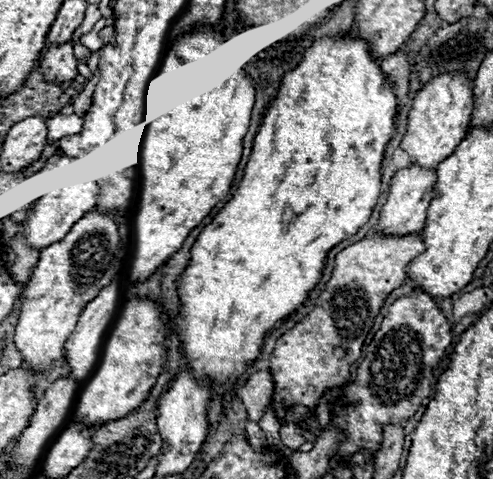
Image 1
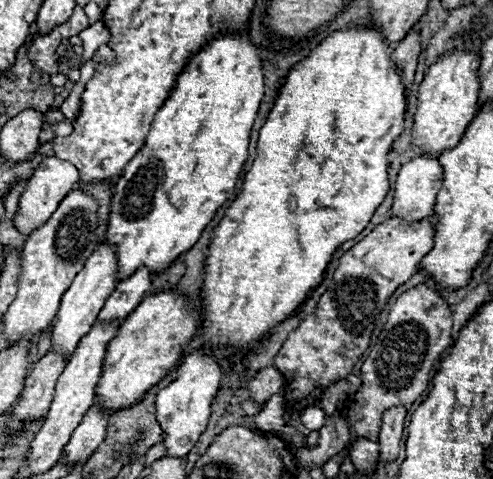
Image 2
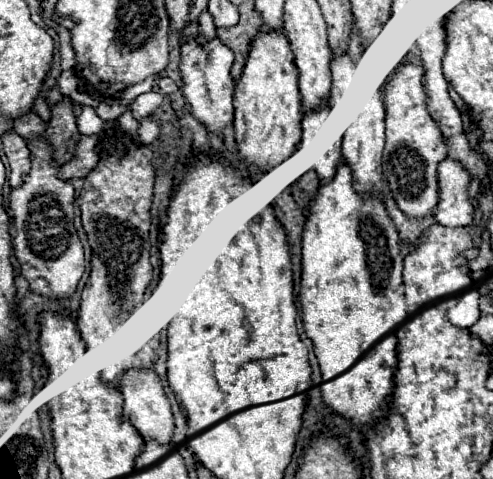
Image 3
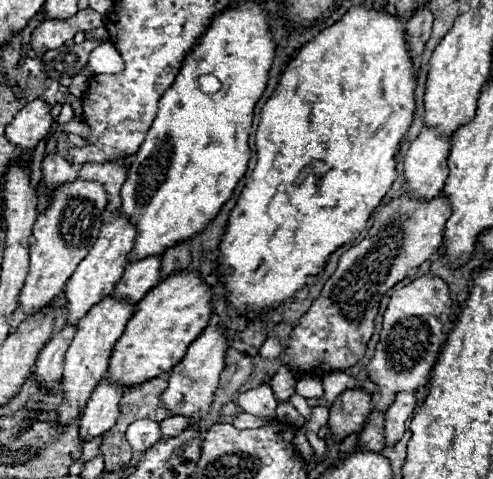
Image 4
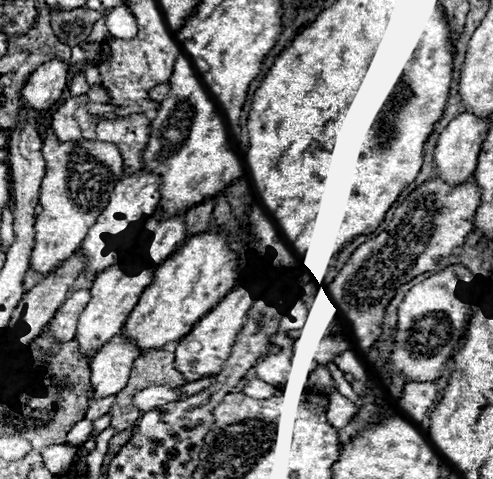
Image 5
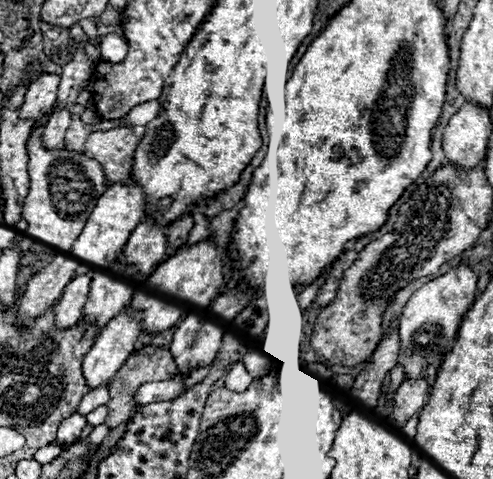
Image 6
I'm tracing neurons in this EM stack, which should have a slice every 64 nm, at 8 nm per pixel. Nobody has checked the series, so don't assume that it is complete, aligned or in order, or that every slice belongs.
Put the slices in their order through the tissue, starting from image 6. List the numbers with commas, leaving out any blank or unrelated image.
6, 5, 4, 3, 2, 1

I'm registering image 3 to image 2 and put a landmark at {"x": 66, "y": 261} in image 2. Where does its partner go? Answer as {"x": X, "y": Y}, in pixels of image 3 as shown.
{"x": 398, "y": 138}

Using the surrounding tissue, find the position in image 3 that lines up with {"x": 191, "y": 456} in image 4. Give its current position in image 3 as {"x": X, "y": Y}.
{"x": 174, "y": 25}

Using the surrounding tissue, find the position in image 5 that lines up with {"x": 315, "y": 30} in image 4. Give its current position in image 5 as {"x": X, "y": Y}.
{"x": 319, "y": 15}

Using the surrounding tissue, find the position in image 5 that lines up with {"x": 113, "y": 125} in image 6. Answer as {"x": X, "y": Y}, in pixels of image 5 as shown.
{"x": 127, "y": 106}

